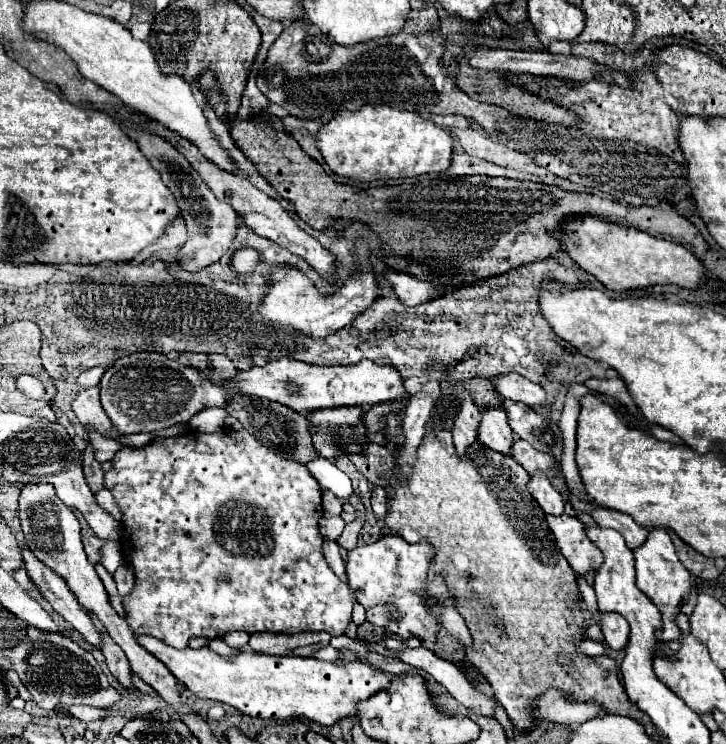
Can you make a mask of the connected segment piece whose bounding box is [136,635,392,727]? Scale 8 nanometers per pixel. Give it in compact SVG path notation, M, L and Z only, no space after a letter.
M136 635L136 641L156 659L160 659L196 697L228 703L242 713L260 719L306 717L318 725L332 727L342 717L356 717L358 701L364 701L380 689L386 689L392 677L364 661L328 663L314 657L276 657L244 651L224 657L214 653L208 645L200 649L174 649L148 635Z

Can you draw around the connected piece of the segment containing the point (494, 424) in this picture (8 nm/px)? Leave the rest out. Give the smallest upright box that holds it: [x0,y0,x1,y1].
[478,409,514,455]

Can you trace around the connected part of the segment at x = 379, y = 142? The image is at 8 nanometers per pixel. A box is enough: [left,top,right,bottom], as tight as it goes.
[316,105,452,181]

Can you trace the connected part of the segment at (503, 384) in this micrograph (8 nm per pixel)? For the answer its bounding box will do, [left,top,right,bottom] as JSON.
[490,373,546,407]

